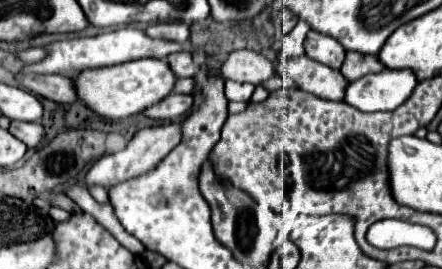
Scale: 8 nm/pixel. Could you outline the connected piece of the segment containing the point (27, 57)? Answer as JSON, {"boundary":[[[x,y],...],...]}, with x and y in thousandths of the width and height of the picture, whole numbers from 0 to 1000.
{"boundary":[[[61,175],[61,182],[48,182],[38,190],[38,212],[57,234],[84,234],[102,212],[102,190],[93,175]]]}

